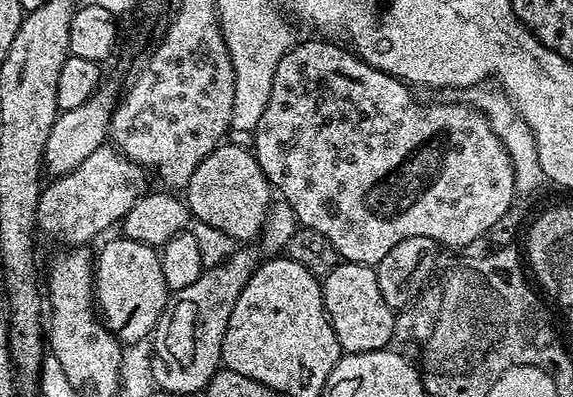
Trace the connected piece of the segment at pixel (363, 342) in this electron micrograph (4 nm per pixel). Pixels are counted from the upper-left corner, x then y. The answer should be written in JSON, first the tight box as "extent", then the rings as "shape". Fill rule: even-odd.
{"extent":[321,261,396,354],"shape":[[[340,261],[336,269],[332,269],[332,273],[324,276],[321,284],[326,316],[329,317],[330,327],[336,333],[336,341],[345,354],[384,351],[391,346],[396,311],[388,305],[388,301],[384,301],[371,264]]]}

